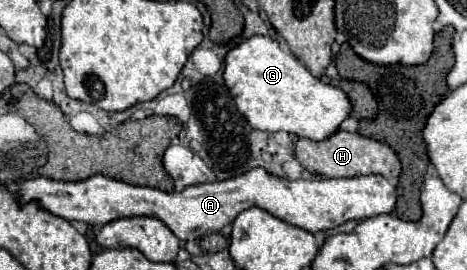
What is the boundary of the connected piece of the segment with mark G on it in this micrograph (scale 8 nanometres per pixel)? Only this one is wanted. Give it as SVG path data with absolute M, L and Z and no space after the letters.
M256 35L240 45L236 45L224 59L224 81L230 89L230 95L234 97L234 103L238 111L250 121L254 129L276 133L286 131L290 135L296 135L300 139L312 139L312 141L324 141L338 133L342 121L346 121L352 115L352 99L334 85L322 83L316 79L290 51L282 49L278 41L270 39L268 35Z

